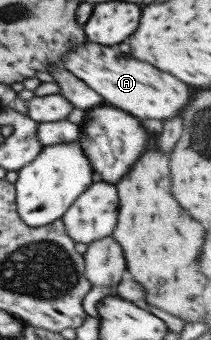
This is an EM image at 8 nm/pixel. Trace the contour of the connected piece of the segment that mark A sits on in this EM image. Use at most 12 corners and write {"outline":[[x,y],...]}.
{"outline":[[111,47],[63,63],[137,119],[173,119],[191,85]]}

